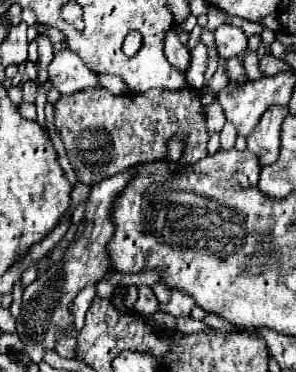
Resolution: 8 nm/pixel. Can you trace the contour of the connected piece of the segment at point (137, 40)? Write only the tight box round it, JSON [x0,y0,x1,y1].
[123,31,141,55]

